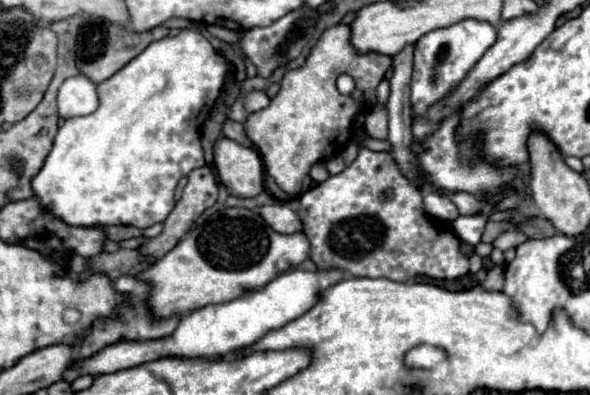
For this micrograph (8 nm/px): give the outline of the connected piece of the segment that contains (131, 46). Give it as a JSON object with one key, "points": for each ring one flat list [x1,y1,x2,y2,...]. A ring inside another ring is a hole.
{"points":[[89,18,79,34,77,40,77,66,79,72,85,74,87,78,91,78,95,84,101,84,103,80,111,78,115,72,119,72,127,62,131,62,137,54,141,54,151,42,161,40,169,34,169,28,165,26,157,26,149,32,143,34,135,34,135,32,127,32,125,28,113,24,113,22,105,22,97,20,97,18]]}

